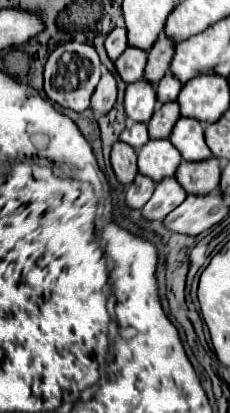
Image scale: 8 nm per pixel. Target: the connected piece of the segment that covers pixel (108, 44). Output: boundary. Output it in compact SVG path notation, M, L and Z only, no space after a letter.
M116 27L104 41L104 47L106 47L106 53L110 57L110 61L116 61L124 49L126 49L126 29L124 27Z

